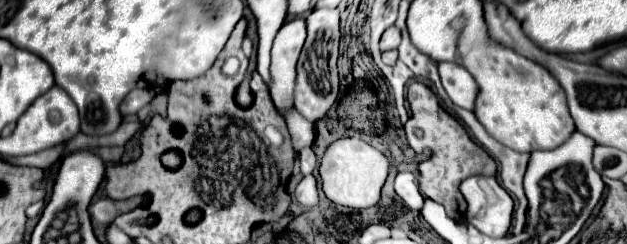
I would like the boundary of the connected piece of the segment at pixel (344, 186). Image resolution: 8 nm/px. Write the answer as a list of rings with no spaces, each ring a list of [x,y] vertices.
[[[348,137],[338,139],[326,147],[320,159],[318,173],[322,179],[322,191],[332,203],[346,205],[352,209],[364,209],[380,201],[380,189],[388,175],[388,159],[366,141]]]

